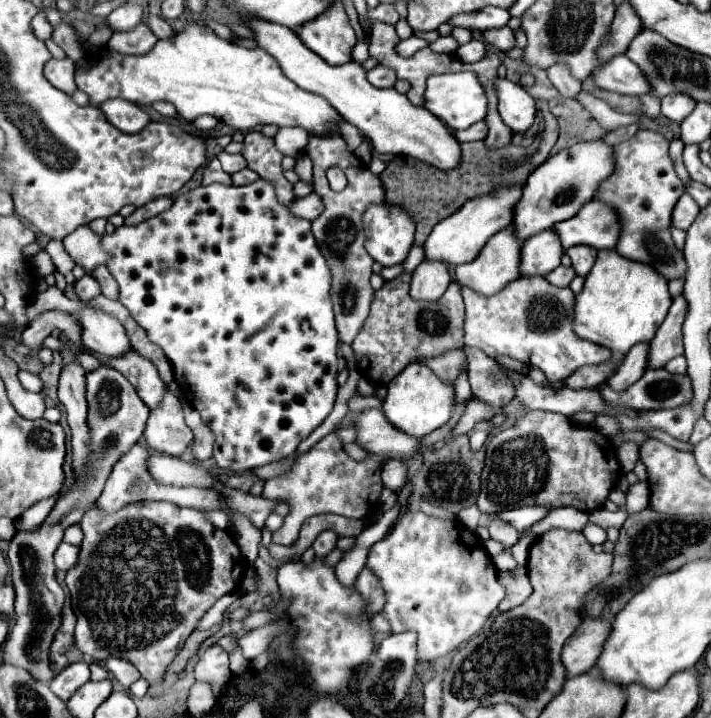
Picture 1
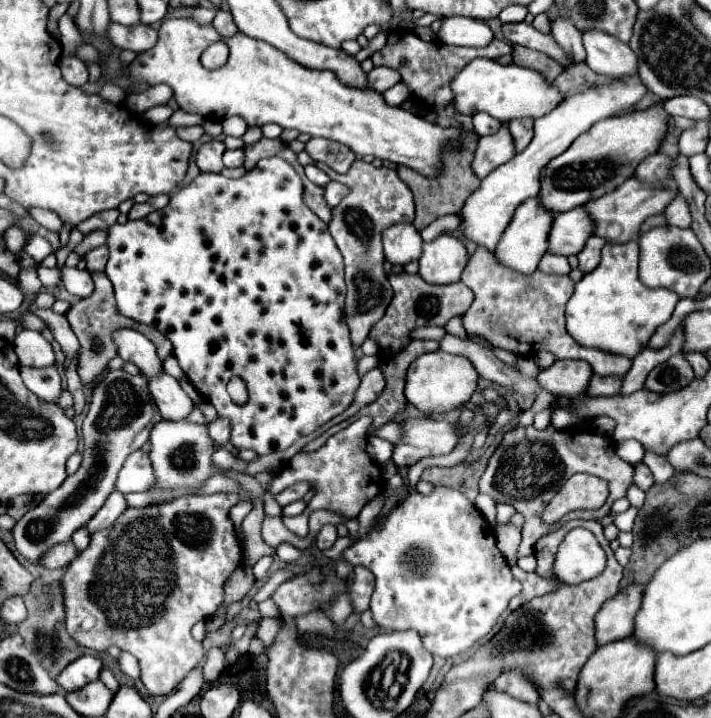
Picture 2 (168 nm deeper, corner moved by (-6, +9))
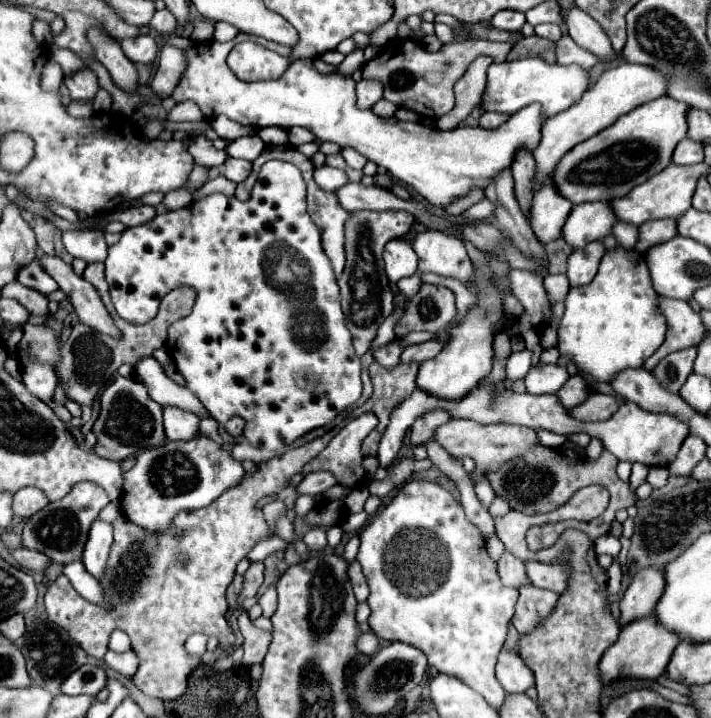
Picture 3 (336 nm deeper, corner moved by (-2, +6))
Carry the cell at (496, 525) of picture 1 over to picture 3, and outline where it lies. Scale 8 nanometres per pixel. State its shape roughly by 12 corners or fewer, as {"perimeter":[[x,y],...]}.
{"perimeter":[[499,559],[499,577],[513,589],[529,585],[523,561]]}

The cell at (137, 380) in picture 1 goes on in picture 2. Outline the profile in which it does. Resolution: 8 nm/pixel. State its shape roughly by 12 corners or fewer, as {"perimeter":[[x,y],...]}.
{"perimeter":[[145,376],[165,420],[183,420],[193,400],[179,382]]}

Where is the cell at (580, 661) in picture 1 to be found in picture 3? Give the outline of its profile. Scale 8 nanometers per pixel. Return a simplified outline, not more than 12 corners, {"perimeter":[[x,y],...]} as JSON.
{"perimeter":[[663,567],[637,571],[619,603],[619,625],[651,615]]}

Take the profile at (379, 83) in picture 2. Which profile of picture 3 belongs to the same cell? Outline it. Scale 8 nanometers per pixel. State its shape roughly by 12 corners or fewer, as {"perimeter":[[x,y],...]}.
{"perimeter":[[377,81],[355,85],[357,107],[371,109],[383,97]]}

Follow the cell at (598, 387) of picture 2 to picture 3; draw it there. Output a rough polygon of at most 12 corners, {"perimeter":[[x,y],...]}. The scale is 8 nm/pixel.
{"perimeter":[[573,375],[555,395],[563,407],[583,403],[589,391],[581,375]]}

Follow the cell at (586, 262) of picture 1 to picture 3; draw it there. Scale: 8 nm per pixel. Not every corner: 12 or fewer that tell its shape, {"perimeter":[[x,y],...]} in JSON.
{"perimeter":[[601,241],[575,249],[565,273],[571,287],[591,283],[605,249]]}

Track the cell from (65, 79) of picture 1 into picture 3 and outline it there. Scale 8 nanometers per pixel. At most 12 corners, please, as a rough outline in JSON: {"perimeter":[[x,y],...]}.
{"perimeter":[[91,69],[65,77],[73,101],[93,101],[99,91]]}

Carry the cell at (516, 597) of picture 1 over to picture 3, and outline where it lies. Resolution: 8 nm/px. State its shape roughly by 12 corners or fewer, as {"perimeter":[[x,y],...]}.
{"perimeter":[[521,587],[511,623],[531,633],[555,609],[559,593]]}

